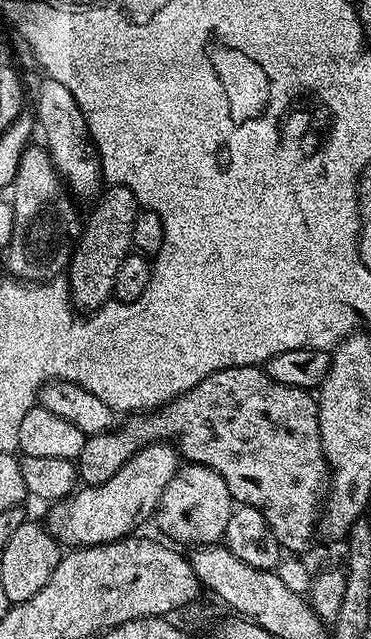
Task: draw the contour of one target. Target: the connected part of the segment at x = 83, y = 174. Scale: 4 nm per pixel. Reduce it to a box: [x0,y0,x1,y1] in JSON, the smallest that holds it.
[34,80,102,199]

